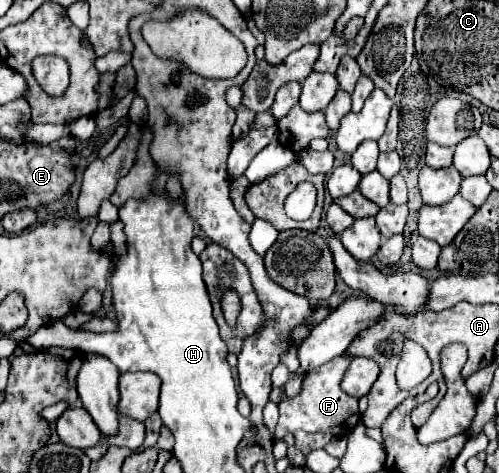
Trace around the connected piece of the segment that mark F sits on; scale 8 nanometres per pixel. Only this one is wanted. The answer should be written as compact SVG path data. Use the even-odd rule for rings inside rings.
M347 353L331 359L327 365L319 365L319 369L313 369L311 373L305 373L303 385L301 385L301 393L293 399L283 399L279 403L279 425L277 431L279 435L283 431L307 431L307 433L317 433L317 431L329 431L335 437L339 435L347 435L361 419L361 413L357 409L357 399L349 397L341 387L341 379L343 373L347 371L349 363L353 357L347 357Z

